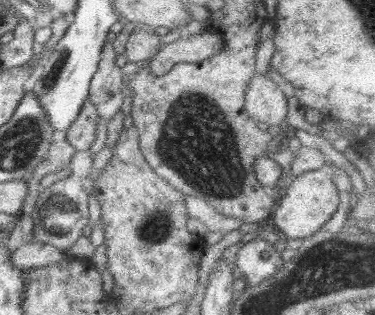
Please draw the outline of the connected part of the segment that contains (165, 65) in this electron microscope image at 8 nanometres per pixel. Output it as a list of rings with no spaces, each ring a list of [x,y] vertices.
[[[211,31],[188,38],[174,35],[164,40],[159,51],[147,59],[147,66],[153,75],[165,75],[176,63],[205,61],[220,52],[223,46],[224,39]]]

